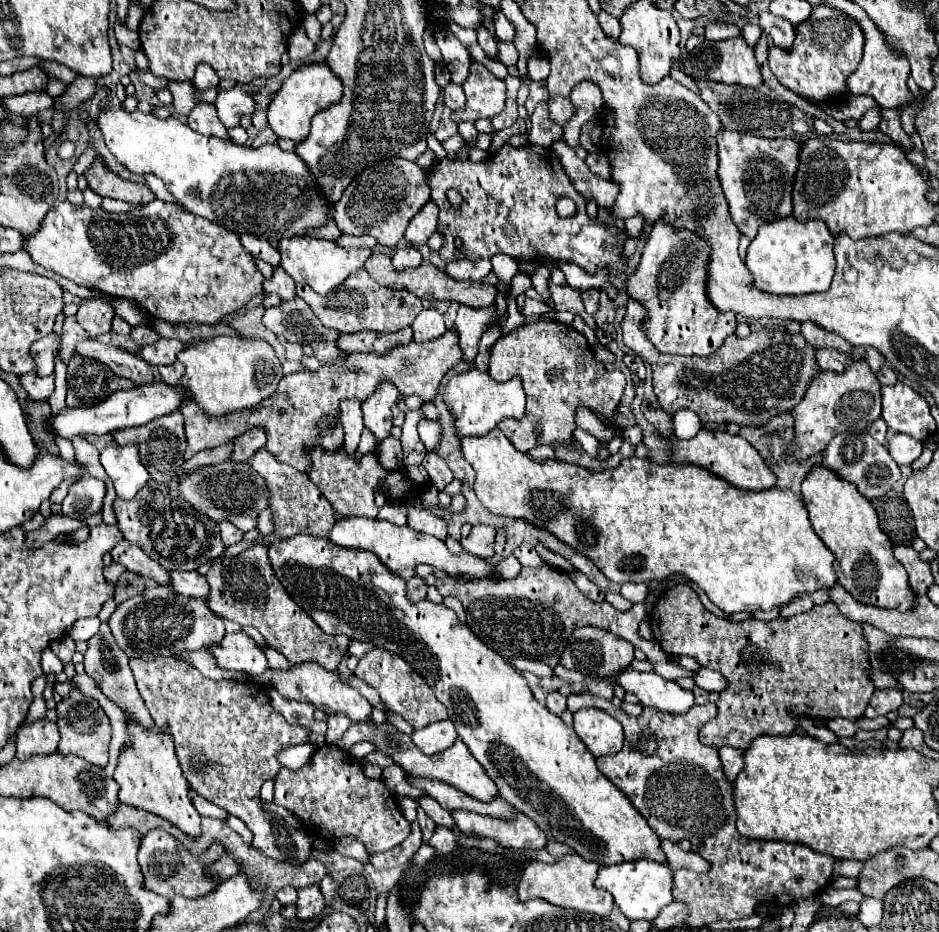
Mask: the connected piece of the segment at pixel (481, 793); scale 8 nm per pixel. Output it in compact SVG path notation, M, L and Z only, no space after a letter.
M364 722L364 724L350 724L350 728L346 730L346 734L334 744L336 748L348 752L350 746L354 746L356 742L372 742L376 746L376 752L382 752L382 754L388 754L390 758L394 758L394 764L402 766L406 770L406 774L410 776L416 776L416 778L436 778L436 780L442 780L446 784L452 784L454 788L466 792L468 796L480 800L480 802L490 802L496 794L498 794L498 788L496 784L488 778L488 774L484 772L484 768L480 766L480 762L476 762L476 758L470 754L468 746L458 738L454 742L452 748L440 752L440 754L424 754L420 752L412 738L404 732L400 732L396 726L388 724L388 722L382 722L382 724L374 724L374 722Z

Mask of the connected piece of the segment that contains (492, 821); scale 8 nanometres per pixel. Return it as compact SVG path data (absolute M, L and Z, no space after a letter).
M452 812L452 816L462 832L494 838L508 848L542 848L546 844L544 830L522 812L516 812L516 820L496 820L496 816L476 816L476 812Z

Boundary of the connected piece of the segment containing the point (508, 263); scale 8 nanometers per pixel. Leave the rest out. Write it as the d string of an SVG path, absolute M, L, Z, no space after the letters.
M497 254L491 259L492 271L507 286L506 297L511 295L511 281L513 276L519 270L518 261L505 254Z

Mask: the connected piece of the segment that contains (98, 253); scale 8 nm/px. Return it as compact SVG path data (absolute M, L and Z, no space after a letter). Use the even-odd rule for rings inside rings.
M158 198L122 214L110 214L102 208L92 210L86 204L74 206L66 200L46 214L40 232L26 238L26 252L36 264L76 282L78 286L132 300L150 316L172 324L216 324L224 314L246 306L264 290L264 276L258 272L254 258L244 250L234 232L194 216L192 212L178 208L178 204L162 202Z

